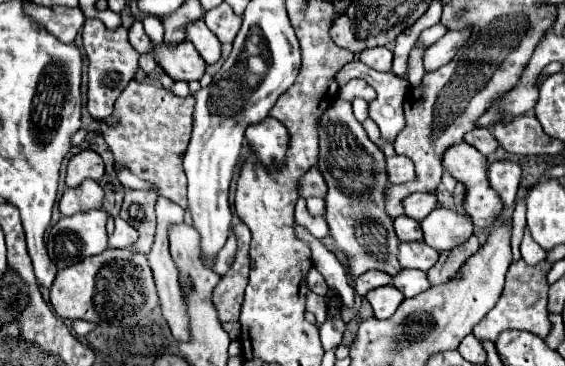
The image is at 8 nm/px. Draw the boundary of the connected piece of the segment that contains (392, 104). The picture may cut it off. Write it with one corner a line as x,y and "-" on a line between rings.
355,59
347,63
341,73
337,73
337,83
342,87
357,77
365,79
377,91
377,97
369,103
369,117
379,125
383,139
393,141
405,125
403,97
407,93
409,81
399,79
393,73
379,73

